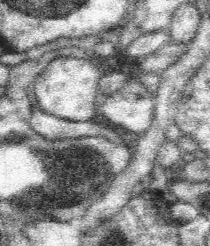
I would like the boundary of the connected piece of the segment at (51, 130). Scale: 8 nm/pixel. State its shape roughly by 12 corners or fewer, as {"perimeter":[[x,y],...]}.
{"perimeter":[[34,107],[29,125],[45,139],[97,137],[95,121],[69,121]]}

